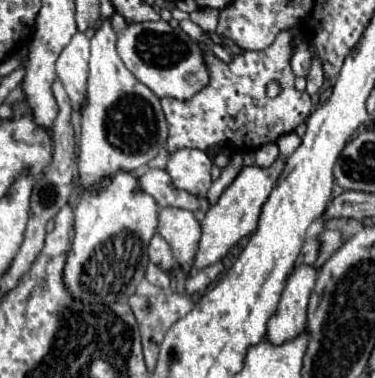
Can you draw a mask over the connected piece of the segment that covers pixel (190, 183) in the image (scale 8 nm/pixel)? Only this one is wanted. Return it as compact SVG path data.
M180 149L170 155L168 175L176 189L184 189L196 197L206 197L212 179L210 179L212 159L206 151L200 149Z

